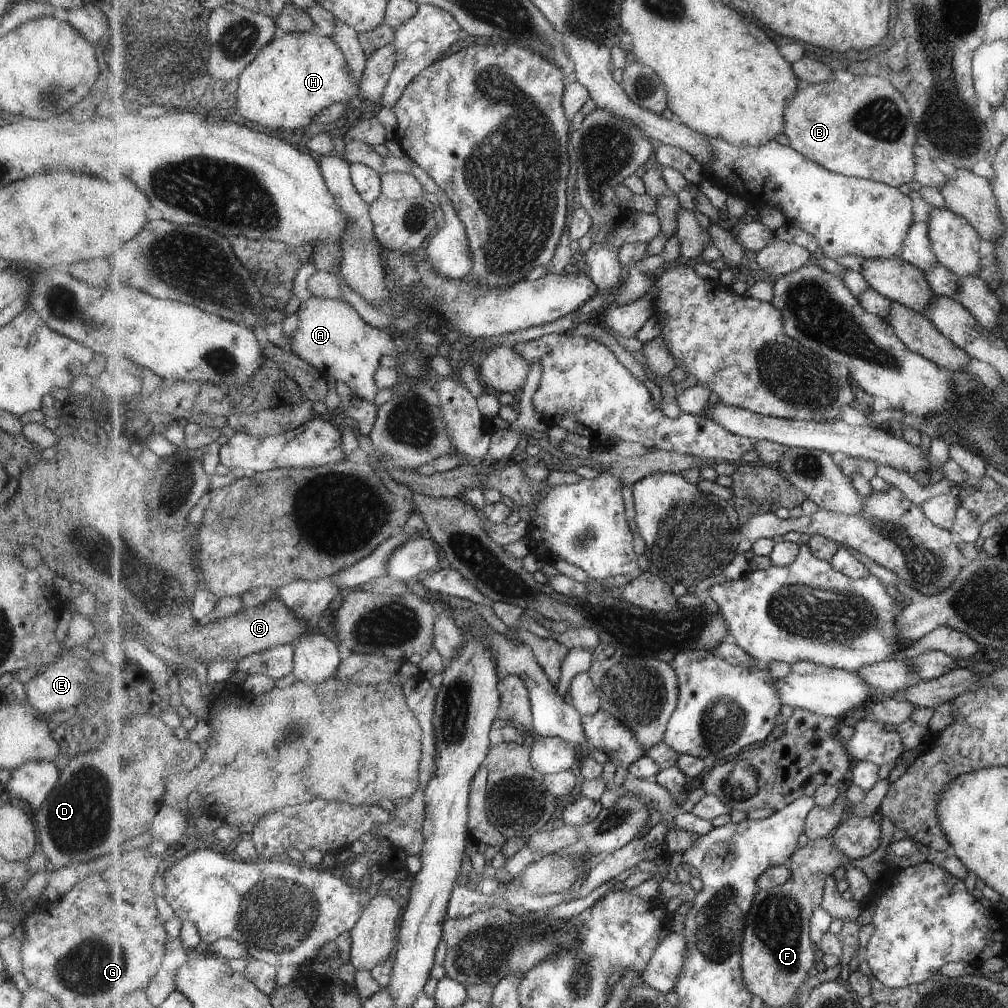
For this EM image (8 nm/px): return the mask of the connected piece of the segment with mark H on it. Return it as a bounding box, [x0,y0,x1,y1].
[237,32,361,132]

